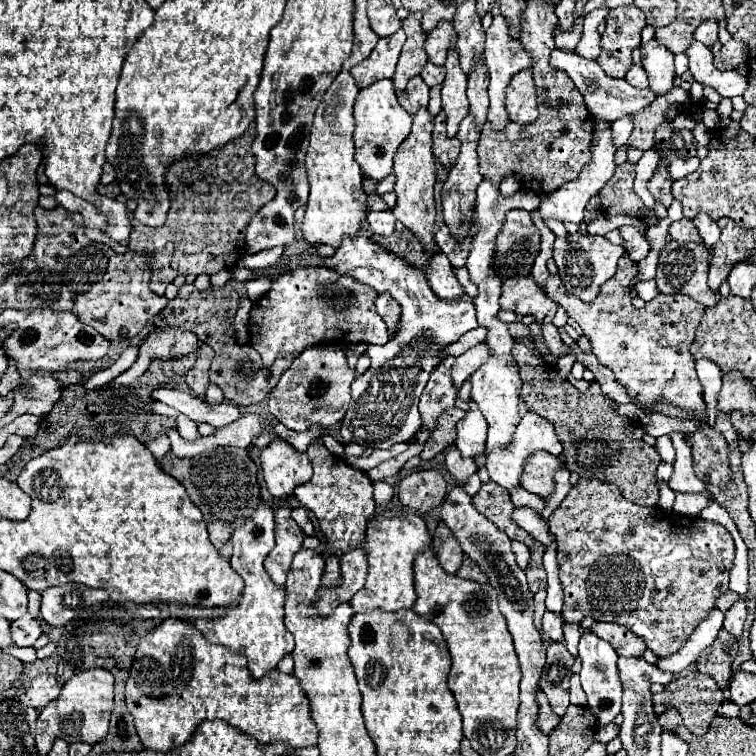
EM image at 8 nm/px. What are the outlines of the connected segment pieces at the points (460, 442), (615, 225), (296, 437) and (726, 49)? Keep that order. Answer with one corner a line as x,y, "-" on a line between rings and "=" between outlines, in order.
468,402
470,408
466,410
464,420
460,420
460,424
456,424
456,448
462,452
462,456
466,458
474,458
476,454
484,454
486,452
486,420
482,416
482,412
476,408
476,404
=
602,214
600,215
600,219
595,219
588,225
588,227
590,234
604,236
607,232
619,229
621,226
627,224
633,225
643,230
644,234
646,233
647,226
645,226
643,222
641,222
639,219
635,217
622,215
606,217
=
276,424
274,434
280,436
280,438
284,438
286,442
290,442
296,450
304,452
312,440
319,436
326,435
327,431
318,424
314,424
312,428
308,428
308,430
304,430
304,432
292,432
290,428
284,428
284,424
=
728,40
718,52
714,52
714,64
720,70
734,70
748,58
748,48
740,40

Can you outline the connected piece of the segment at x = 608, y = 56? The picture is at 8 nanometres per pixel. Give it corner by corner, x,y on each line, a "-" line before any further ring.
634,4
618,6
606,16
598,64
612,78
624,78
632,66
632,50
640,44
640,32
646,26
644,12

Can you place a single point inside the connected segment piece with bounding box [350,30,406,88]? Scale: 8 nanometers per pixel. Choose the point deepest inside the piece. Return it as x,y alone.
380,64

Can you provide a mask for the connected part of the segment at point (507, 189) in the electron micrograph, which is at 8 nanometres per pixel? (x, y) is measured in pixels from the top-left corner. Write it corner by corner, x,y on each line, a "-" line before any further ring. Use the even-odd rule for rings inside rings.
508,176
500,182
500,192
504,192
504,196
508,196
508,194
512,196
514,192
518,192
518,188
520,188
520,180
516,176

